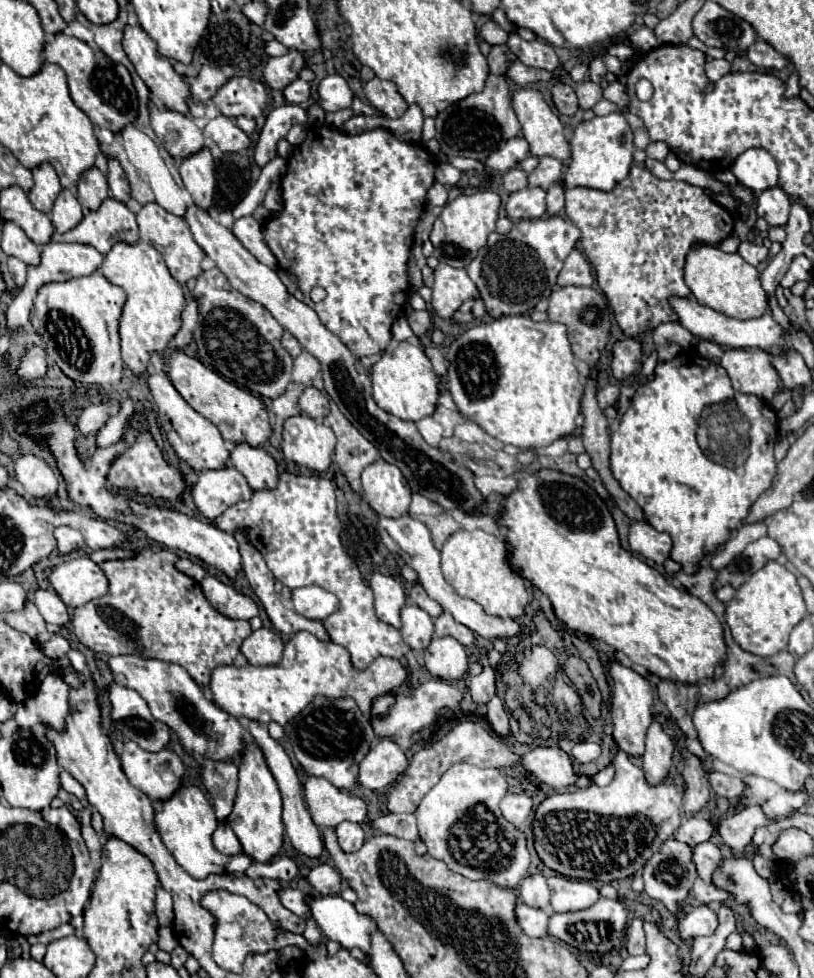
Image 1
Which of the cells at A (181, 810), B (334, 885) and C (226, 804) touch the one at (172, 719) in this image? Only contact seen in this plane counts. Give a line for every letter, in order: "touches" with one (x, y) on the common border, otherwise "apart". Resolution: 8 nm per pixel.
A: apart
B: apart
C: touches (221, 760)

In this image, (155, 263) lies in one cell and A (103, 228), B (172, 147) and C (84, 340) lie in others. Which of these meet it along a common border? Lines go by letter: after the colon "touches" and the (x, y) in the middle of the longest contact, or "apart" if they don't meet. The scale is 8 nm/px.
A: touches (121, 241)
B: apart
C: touches (121, 312)

